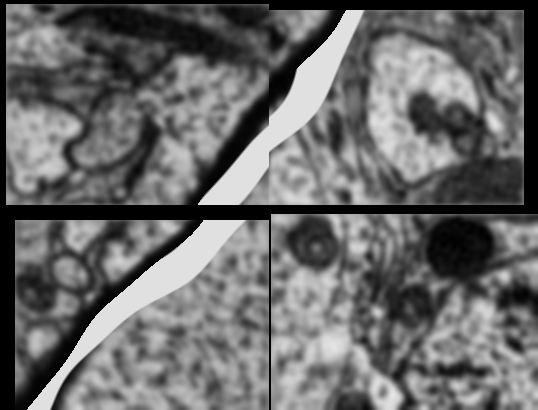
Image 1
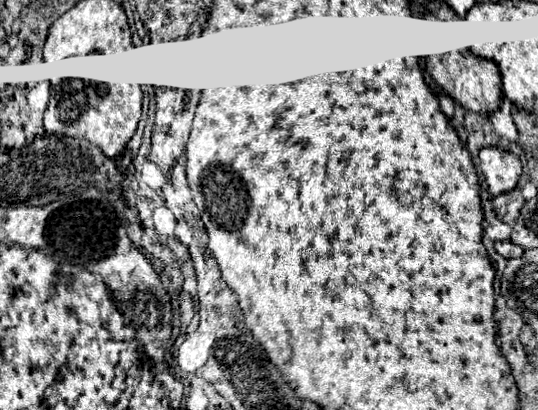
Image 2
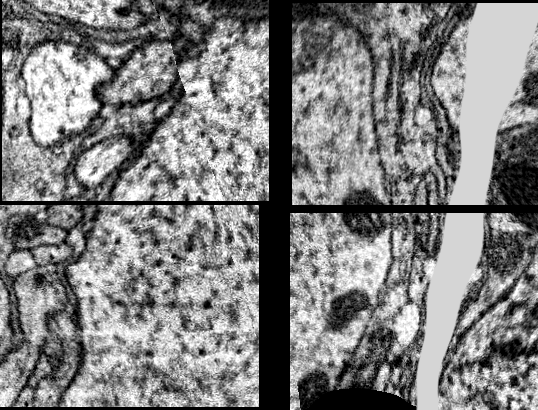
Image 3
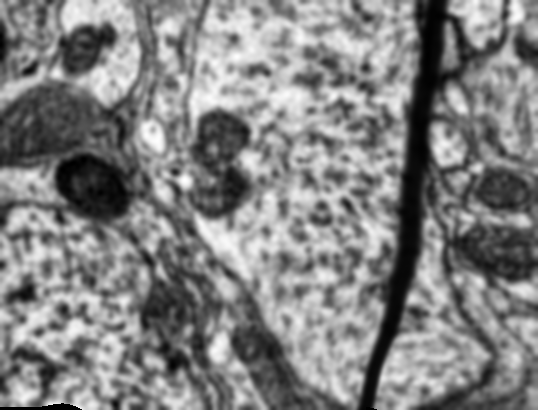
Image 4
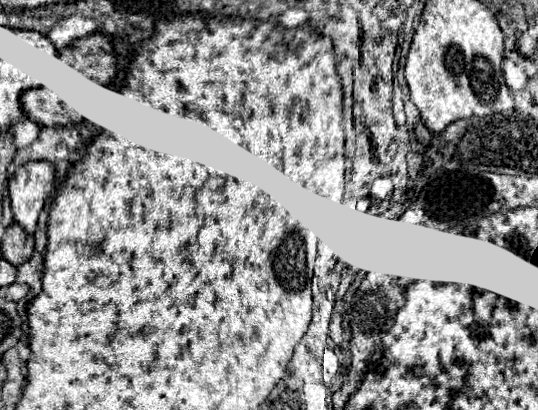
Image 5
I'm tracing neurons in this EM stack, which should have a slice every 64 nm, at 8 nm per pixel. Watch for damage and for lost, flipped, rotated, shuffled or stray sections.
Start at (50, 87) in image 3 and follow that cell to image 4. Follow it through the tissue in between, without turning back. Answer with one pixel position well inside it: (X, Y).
(476, 0)

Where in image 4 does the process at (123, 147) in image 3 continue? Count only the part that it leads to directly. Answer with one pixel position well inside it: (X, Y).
(446, 147)

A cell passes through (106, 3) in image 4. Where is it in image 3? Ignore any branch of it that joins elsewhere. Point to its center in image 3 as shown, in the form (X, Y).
(535, 81)

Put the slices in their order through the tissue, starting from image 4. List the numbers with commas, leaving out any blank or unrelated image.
4, 2, 5, 1, 3

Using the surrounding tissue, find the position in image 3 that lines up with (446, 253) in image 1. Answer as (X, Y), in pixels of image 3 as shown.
(520, 196)

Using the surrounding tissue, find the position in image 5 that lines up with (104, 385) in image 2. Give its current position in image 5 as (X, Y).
(418, 385)

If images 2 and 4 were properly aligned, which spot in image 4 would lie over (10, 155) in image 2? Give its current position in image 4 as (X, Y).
(1, 113)

